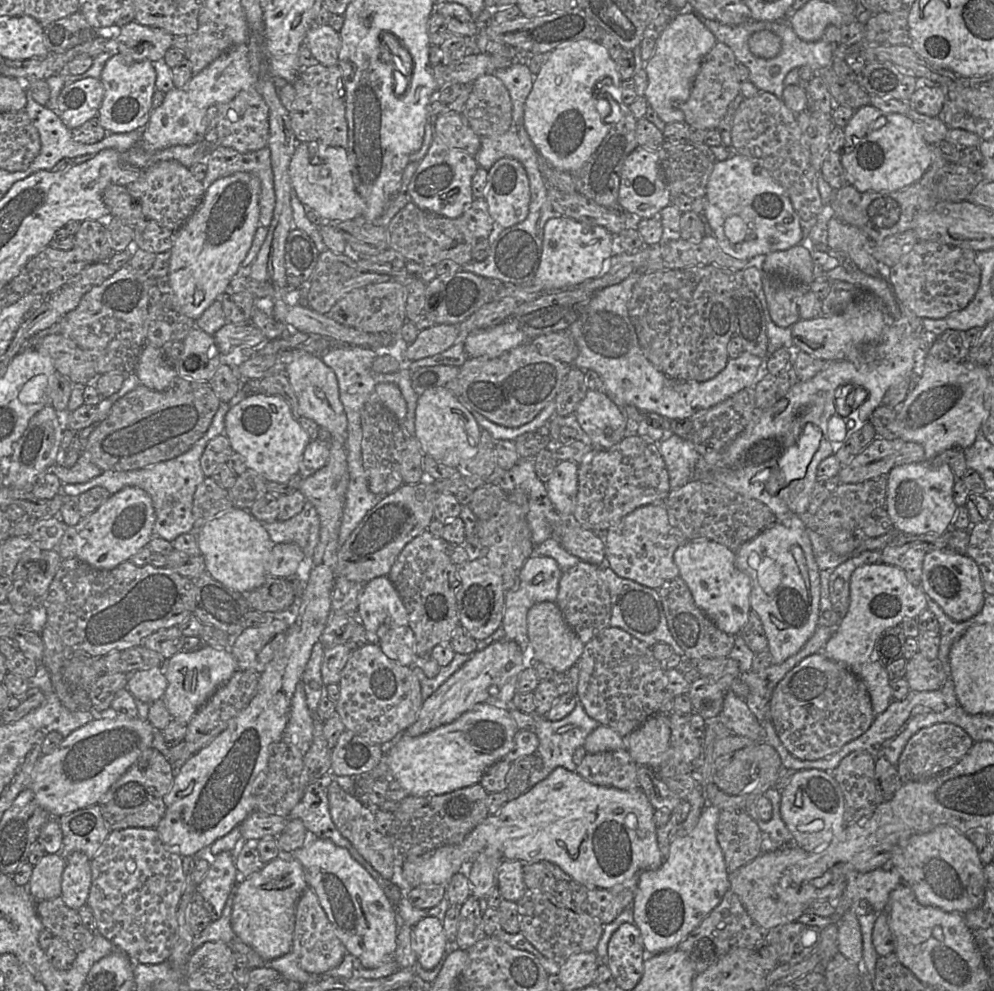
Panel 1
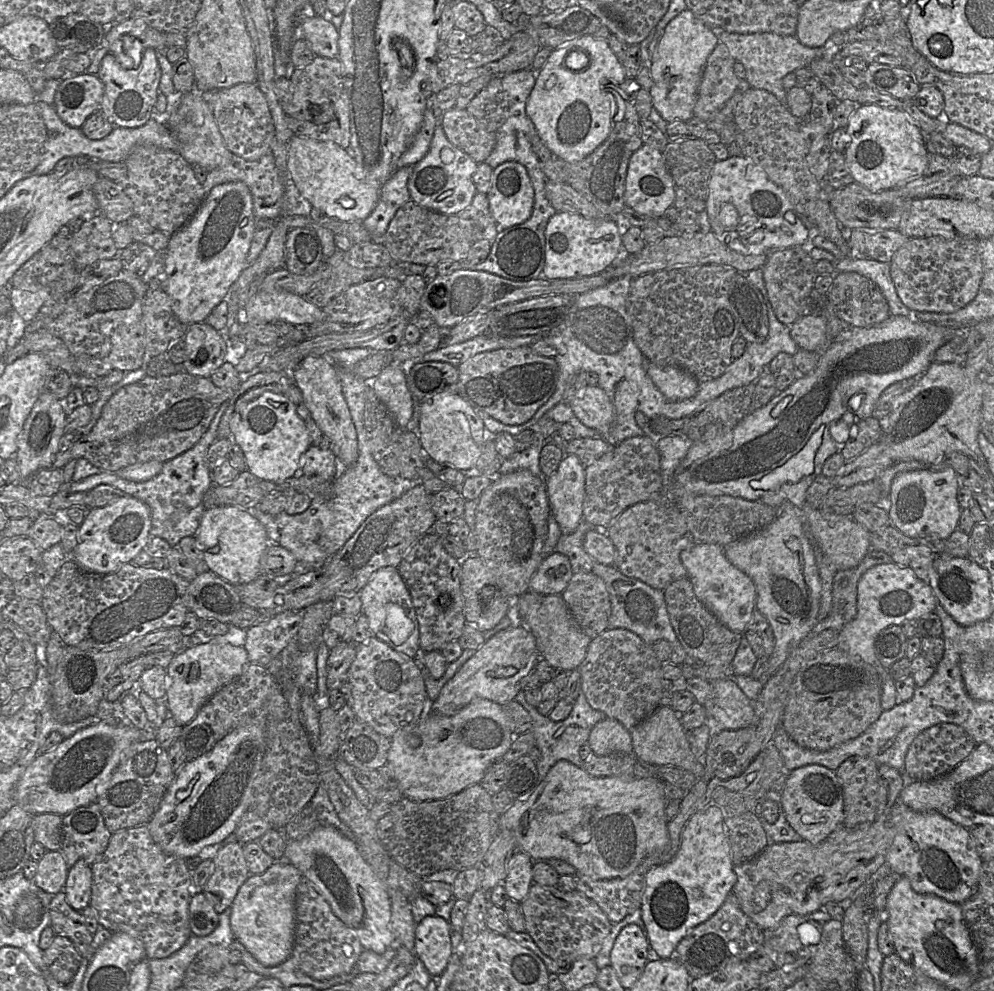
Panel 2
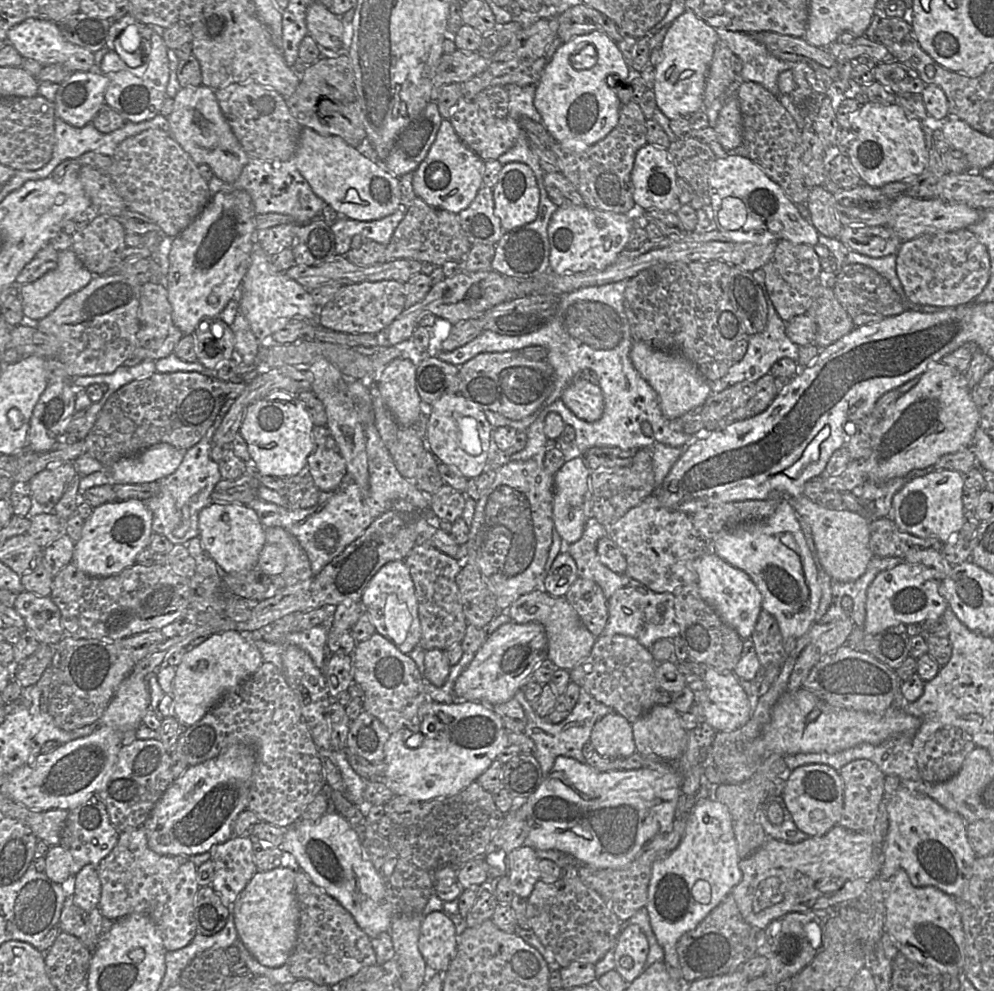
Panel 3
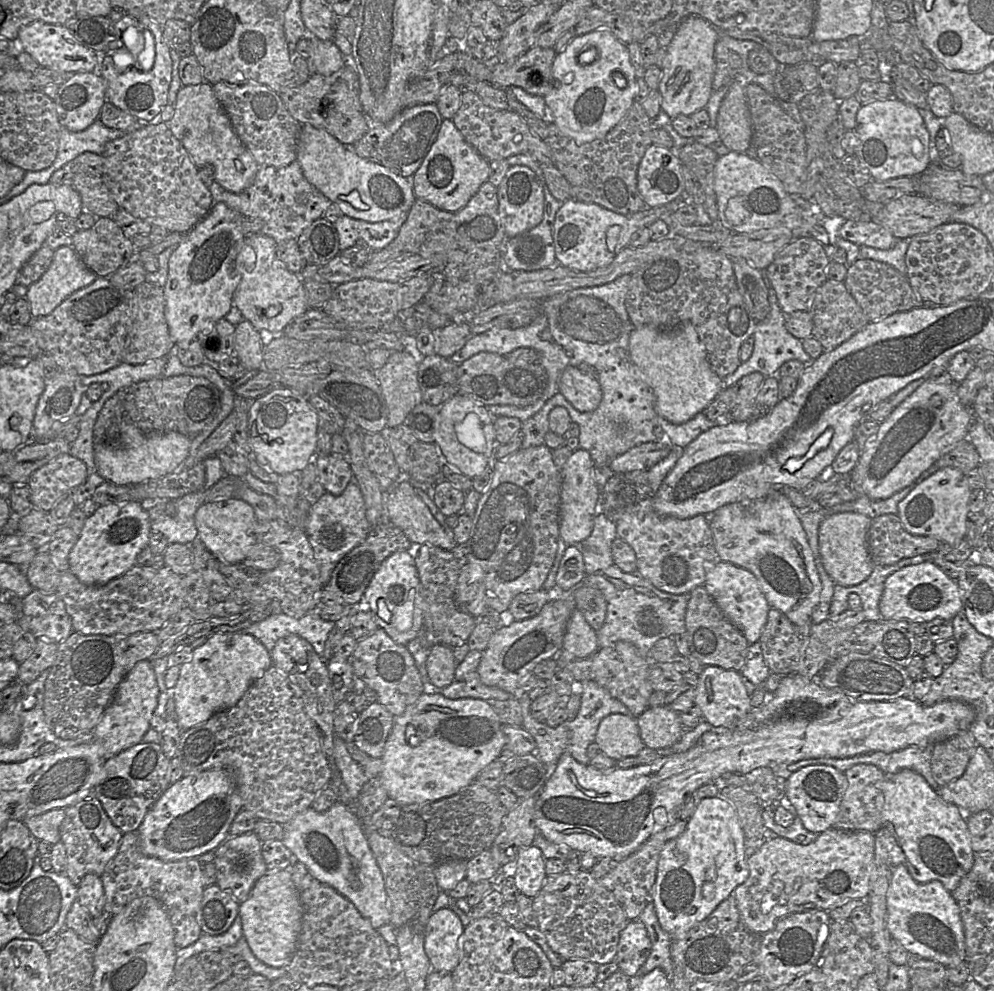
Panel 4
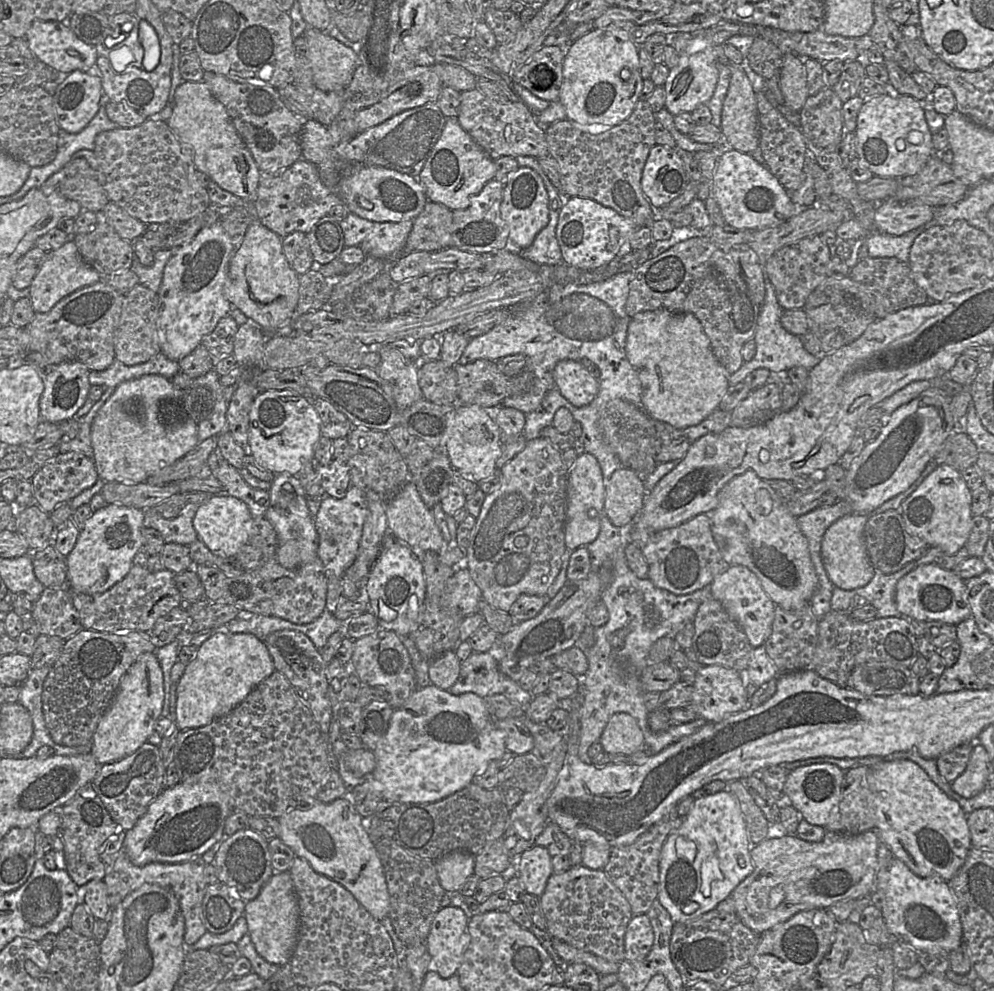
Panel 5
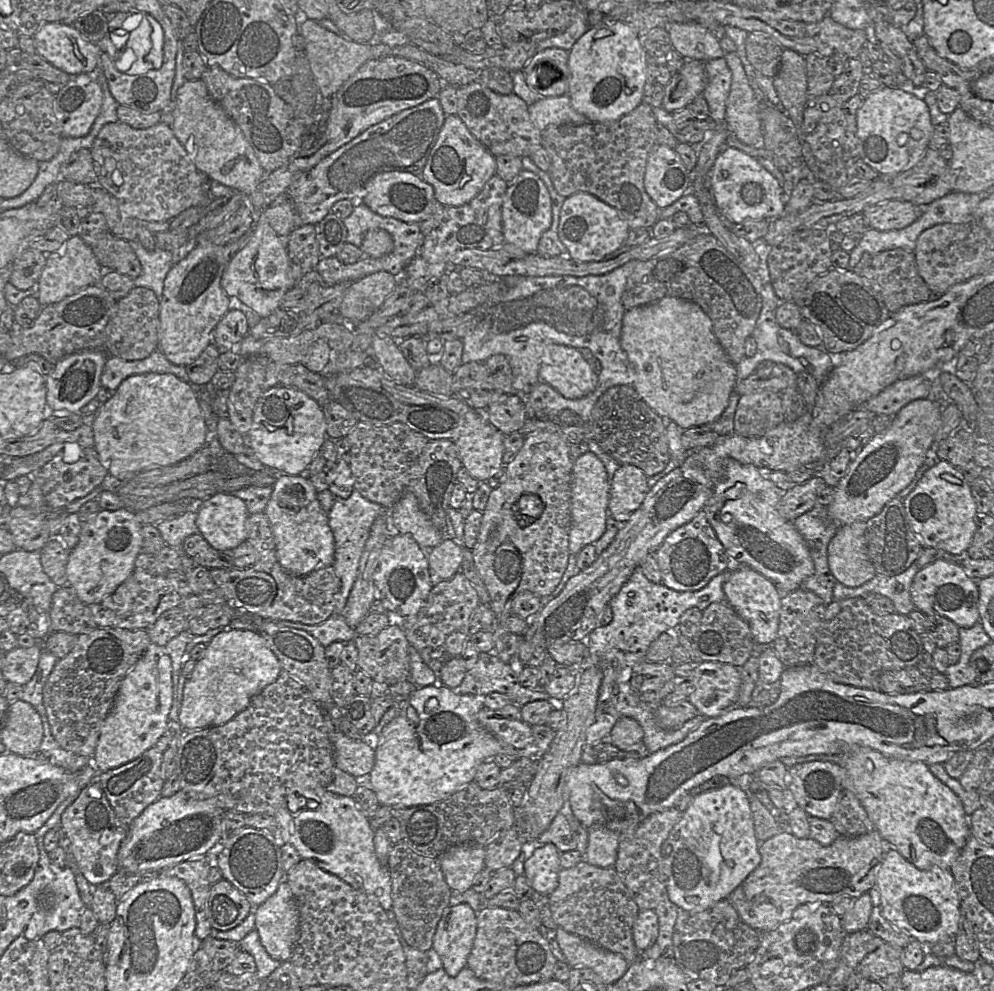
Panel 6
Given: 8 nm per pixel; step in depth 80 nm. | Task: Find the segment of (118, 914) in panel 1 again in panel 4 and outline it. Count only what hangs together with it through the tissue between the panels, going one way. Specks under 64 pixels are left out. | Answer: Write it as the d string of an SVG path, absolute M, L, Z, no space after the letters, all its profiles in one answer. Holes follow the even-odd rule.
M132 831L123 834L117 854L100 876L104 894L104 913L108 916L122 911L136 898L151 896L165 907L174 929L176 948L185 948L195 943L202 935L199 924L199 909L204 891L202 865L197 858L164 861L142 853L139 834Z

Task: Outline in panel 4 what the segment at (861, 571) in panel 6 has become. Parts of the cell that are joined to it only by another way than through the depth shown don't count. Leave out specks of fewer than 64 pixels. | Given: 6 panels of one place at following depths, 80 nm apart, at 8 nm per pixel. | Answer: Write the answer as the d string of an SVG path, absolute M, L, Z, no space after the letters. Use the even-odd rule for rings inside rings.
M857 512L829 515L820 524L819 551L823 566L834 583L854 586L866 580L873 571L874 563L868 550L868 531L871 519Z

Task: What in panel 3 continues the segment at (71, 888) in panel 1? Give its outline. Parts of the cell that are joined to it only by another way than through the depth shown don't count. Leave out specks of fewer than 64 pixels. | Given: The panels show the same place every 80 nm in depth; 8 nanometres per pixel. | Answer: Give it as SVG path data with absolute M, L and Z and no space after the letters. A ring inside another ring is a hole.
M85 865L74 876L73 902L89 913L98 907L101 896L101 882L95 866Z

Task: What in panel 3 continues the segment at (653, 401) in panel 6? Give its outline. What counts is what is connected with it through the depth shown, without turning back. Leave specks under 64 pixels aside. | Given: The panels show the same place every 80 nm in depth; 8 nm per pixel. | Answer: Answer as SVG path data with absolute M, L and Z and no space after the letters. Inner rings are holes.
M634 341L630 359L635 369L657 393L661 411L668 419L678 418L704 405L712 393L710 382L700 374L690 360L679 353L661 351L645 342Z

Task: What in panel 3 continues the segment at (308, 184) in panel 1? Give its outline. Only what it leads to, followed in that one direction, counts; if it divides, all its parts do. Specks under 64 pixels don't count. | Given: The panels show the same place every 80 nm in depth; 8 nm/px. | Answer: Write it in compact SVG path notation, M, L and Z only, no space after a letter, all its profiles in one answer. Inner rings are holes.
M303 128L293 158L314 193L341 217L372 221L391 215L399 208L402 198L399 177L390 173L382 162L370 160L339 136L321 135L311 128Z

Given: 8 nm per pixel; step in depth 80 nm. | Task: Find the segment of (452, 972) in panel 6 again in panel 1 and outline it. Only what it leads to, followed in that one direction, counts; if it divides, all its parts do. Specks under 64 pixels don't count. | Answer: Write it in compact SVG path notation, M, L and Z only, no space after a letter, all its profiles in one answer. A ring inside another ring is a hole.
M431 916L422 918L411 931L411 945L416 961L432 970L441 960L447 939L442 922Z

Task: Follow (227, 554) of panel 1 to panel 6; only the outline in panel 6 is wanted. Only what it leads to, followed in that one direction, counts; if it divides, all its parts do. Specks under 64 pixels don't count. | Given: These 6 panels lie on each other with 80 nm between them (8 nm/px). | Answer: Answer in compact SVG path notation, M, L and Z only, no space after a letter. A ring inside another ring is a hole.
M218 492L200 504L196 526L214 549L226 551L247 540L248 516L242 499L232 493Z

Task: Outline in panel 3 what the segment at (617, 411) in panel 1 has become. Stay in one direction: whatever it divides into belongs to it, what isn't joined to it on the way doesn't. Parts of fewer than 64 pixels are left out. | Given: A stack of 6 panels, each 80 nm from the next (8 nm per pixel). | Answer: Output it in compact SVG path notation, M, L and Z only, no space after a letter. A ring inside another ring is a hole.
M576 379L565 389L561 397L566 406L581 420L598 421L604 412L604 397L599 385L585 379Z

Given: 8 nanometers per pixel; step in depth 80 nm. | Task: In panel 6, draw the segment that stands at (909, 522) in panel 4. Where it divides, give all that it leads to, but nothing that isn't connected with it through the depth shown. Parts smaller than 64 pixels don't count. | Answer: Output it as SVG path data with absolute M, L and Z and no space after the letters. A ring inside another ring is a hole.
M937 460L904 499L904 507L914 533L924 547L944 550L953 555L967 551L976 531L976 502L971 485L959 468Z

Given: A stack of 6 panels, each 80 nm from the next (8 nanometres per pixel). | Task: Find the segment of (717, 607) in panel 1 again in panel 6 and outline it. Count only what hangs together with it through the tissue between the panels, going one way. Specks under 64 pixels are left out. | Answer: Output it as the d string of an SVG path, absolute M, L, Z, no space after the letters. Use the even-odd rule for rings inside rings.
M737 565L730 570L723 591L728 604L748 623L754 642L757 645L771 645L779 627L782 598L775 584L750 567Z

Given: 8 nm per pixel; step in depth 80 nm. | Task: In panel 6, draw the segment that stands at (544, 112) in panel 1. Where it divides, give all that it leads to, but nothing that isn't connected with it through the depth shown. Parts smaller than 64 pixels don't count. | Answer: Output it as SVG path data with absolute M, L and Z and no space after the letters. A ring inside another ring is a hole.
M605 18L603 22L594 27L590 27L573 45L569 51L568 67L570 71L570 82L567 95L570 98L572 107L580 114L590 120L590 122L612 122L620 119L624 115L632 112L639 104L642 103L643 88L647 80L647 52L645 51L643 44L638 37L636 30L623 23L622 21L613 20L612 18Z

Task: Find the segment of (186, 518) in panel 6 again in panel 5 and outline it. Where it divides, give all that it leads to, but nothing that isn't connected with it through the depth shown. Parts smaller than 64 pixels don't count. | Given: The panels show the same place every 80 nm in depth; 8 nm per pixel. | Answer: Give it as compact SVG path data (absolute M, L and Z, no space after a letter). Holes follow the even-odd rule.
M189 503L173 519L167 518L147 518L145 516L144 526L158 530L165 543L178 543L189 545L199 539L193 526L193 519L201 504Z

